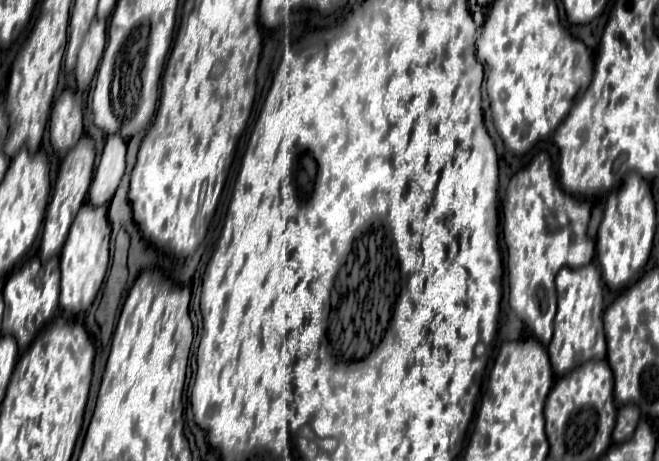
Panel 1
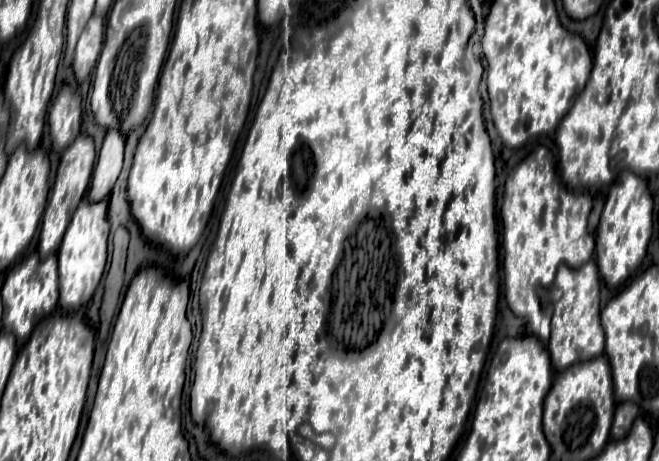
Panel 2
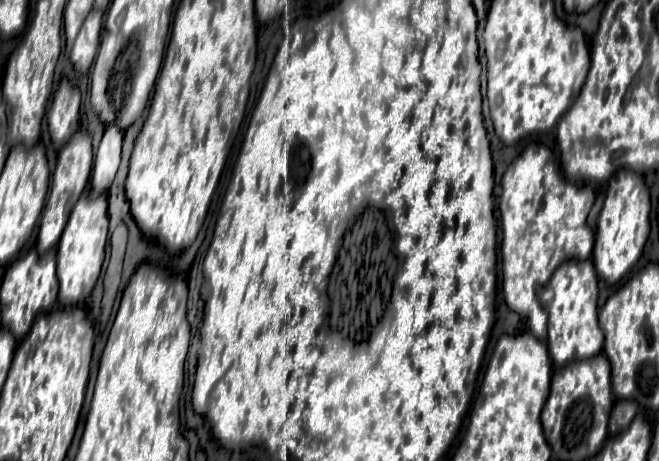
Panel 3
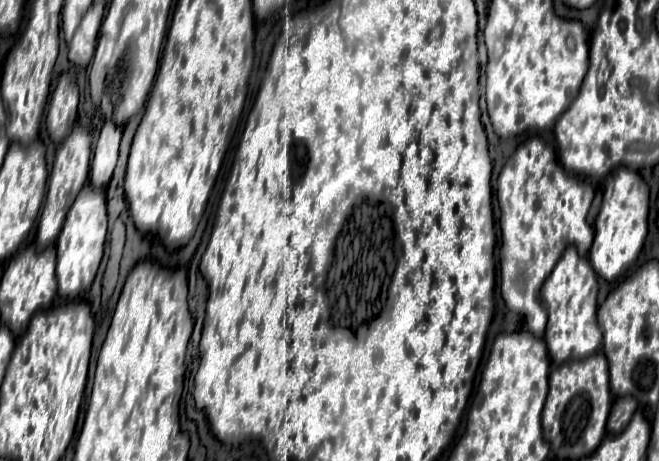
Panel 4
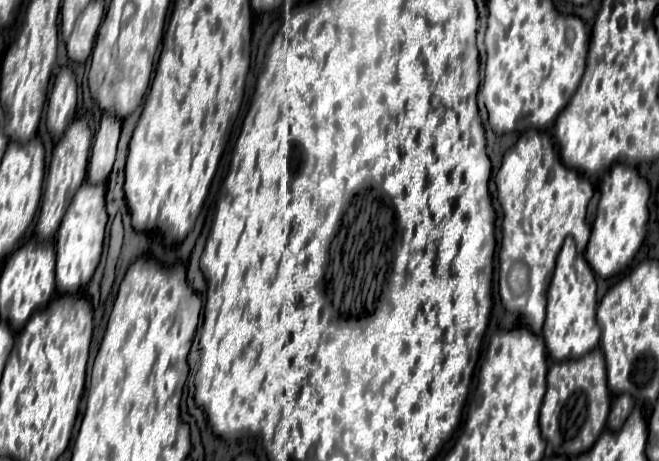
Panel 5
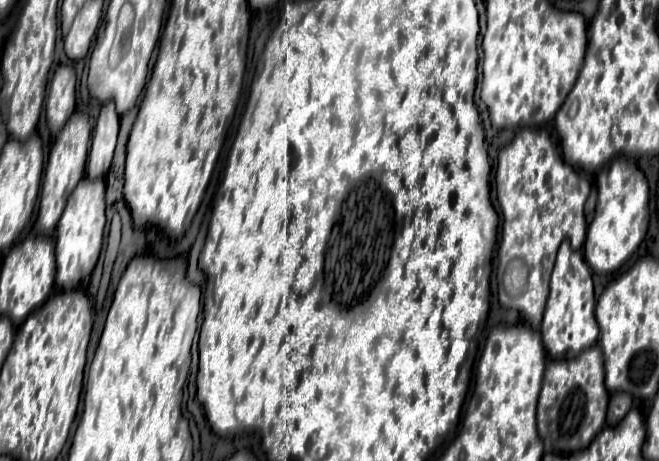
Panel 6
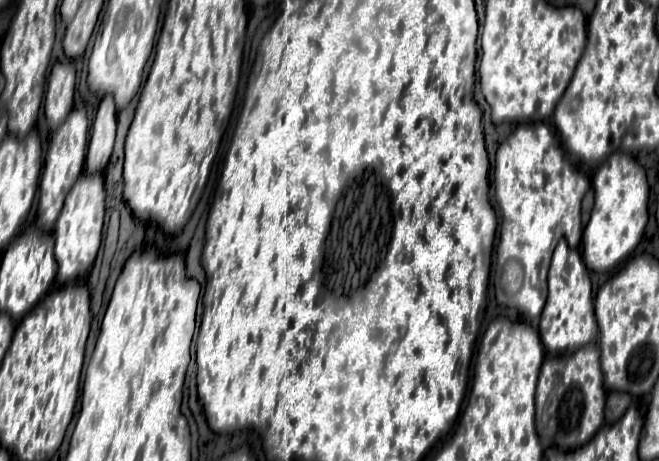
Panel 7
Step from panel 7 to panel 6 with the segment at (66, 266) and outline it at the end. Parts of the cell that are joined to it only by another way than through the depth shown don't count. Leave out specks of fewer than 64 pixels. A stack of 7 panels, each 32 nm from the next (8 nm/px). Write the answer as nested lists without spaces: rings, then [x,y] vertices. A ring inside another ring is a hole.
[[[84,178],[78,182],[74,192],[68,196],[66,208],[58,220],[56,226],[56,286],[60,290],[72,290],[80,288],[88,282],[90,272],[96,266],[102,240],[104,240],[104,224],[106,224],[106,214],[104,214],[104,180],[90,180]]]

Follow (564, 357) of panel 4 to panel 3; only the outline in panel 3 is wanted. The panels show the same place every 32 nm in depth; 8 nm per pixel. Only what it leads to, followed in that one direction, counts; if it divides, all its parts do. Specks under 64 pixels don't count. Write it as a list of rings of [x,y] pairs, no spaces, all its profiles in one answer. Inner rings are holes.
[[[566,260],[562,262],[550,282],[546,284],[550,292],[548,302],[548,352],[556,368],[566,366],[572,360],[584,360],[596,356],[602,350],[604,336],[598,324],[598,278],[594,272],[594,264],[590,260]]]

